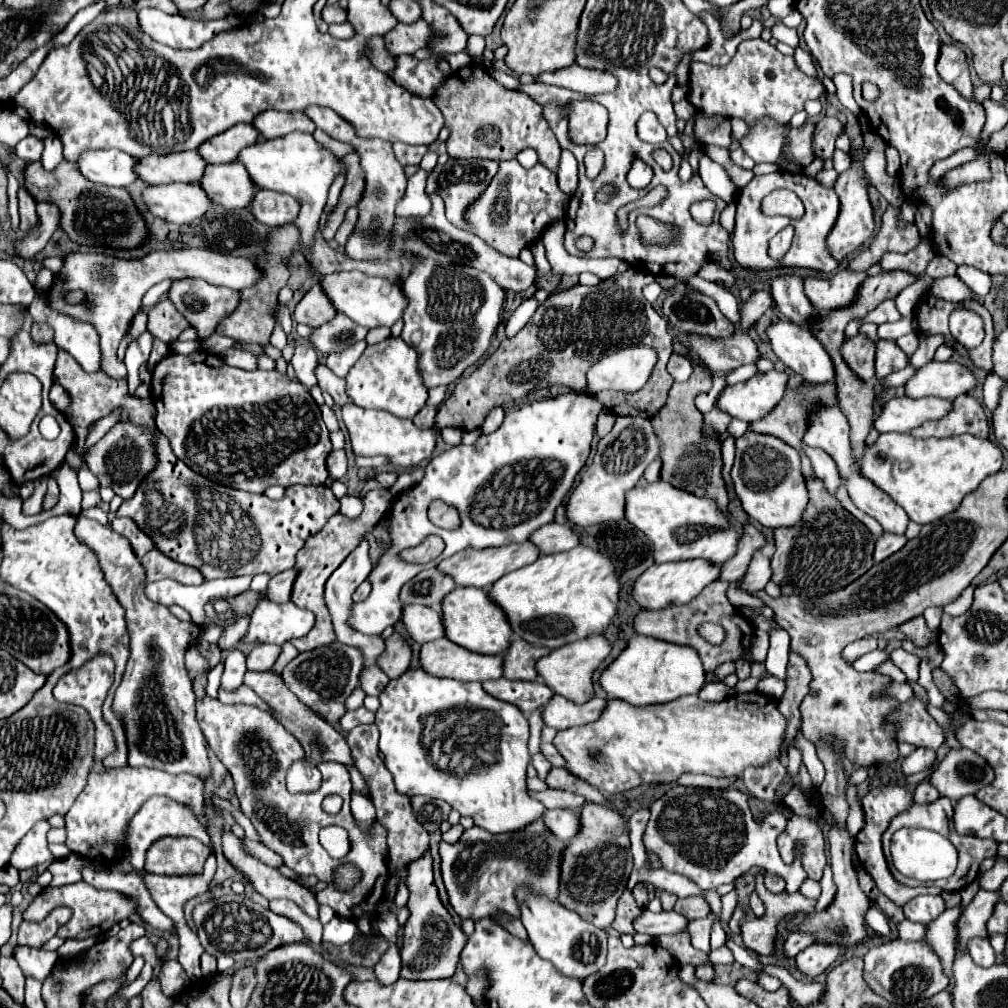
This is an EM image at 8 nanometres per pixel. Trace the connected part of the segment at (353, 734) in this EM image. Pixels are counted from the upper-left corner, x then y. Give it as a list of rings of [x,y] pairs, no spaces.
[[[358,725],[349,732],[346,740],[350,747],[354,747],[354,763],[370,787],[372,803],[376,807],[376,821],[388,833],[386,841],[388,841],[390,857],[392,857],[390,867],[394,869],[400,865],[408,865],[410,861],[414,861],[428,849],[428,831],[416,821],[410,809],[410,799],[396,793],[392,785],[392,775],[388,773],[388,769],[384,769],[384,761],[378,757],[378,729],[376,725]]]

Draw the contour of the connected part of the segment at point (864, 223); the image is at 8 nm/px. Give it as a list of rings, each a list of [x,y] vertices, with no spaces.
[[[864,149],[860,151],[860,157],[854,159],[852,169],[848,169],[848,173],[842,173],[840,179],[836,181],[836,187],[834,187],[838,199],[840,199],[840,215],[838,215],[836,225],[832,227],[832,231],[830,231],[828,237],[826,237],[826,245],[828,245],[830,255],[832,255],[836,261],[842,261],[848,253],[852,253],[858,245],[862,245],[862,243],[872,235],[872,231],[874,231],[872,207],[870,207],[868,193],[866,193],[866,185],[864,185],[862,171],[860,171],[862,159],[864,159]]]

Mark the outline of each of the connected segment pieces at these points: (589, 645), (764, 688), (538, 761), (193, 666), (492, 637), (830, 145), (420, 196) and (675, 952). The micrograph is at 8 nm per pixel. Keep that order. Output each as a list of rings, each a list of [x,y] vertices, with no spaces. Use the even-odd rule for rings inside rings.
[[[590,635],[590,637],[584,637],[584,639],[574,641],[570,645],[564,645],[560,649],[552,651],[550,655],[538,659],[536,661],[536,671],[538,671],[540,679],[544,681],[544,685],[550,687],[556,695],[562,695],[564,699],[568,699],[572,703],[584,703],[584,701],[594,697],[590,673],[604,661],[604,657],[608,653],[610,653],[608,641],[600,635],[594,635],[594,637]]]
[[[765,676],[758,684],[758,691],[772,699],[779,700],[786,689],[785,681]]]
[[[536,753],[534,757],[532,757],[532,765],[534,765],[534,769],[538,771],[538,779],[546,779],[548,777],[548,773],[550,773],[550,769],[552,769],[552,765],[540,755],[540,753]]]
[[[190,647],[188,653],[186,653],[186,665],[188,665],[188,671],[190,671],[190,679],[194,679],[196,673],[208,669],[208,663],[206,663],[198,653],[196,653],[194,647]]]
[[[456,587],[442,599],[442,621],[444,621],[444,637],[456,645],[462,645],[468,651],[482,653],[482,655],[498,655],[508,649],[510,643],[510,629],[508,621],[504,621],[504,613],[496,609],[488,601],[484,589],[460,589]]]
[[[822,117],[816,123],[816,135],[814,135],[814,151],[818,157],[822,159],[830,159],[834,155],[834,143],[838,139],[838,135],[842,135],[846,131],[844,123],[840,123],[836,117]]]
[[[418,171],[408,179],[408,189],[404,201],[396,207],[398,217],[426,217],[432,209],[432,201],[426,193],[426,171]]]
[[[682,931],[682,933],[676,933],[676,935],[660,935],[656,941],[658,941],[658,945],[662,945],[664,949],[668,949],[668,951],[672,953],[672,957],[676,957],[682,965],[684,965],[684,963],[690,963],[690,965],[696,967],[696,965],[708,963],[706,955],[690,945],[690,935],[688,935],[688,931]]]

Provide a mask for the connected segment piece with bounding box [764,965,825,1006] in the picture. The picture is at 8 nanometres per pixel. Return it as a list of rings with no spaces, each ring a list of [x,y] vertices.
[[[764,965],[764,973],[777,977],[801,1006],[819,1003],[825,990],[824,984],[817,981],[801,982],[794,979],[791,974],[782,967]]]

